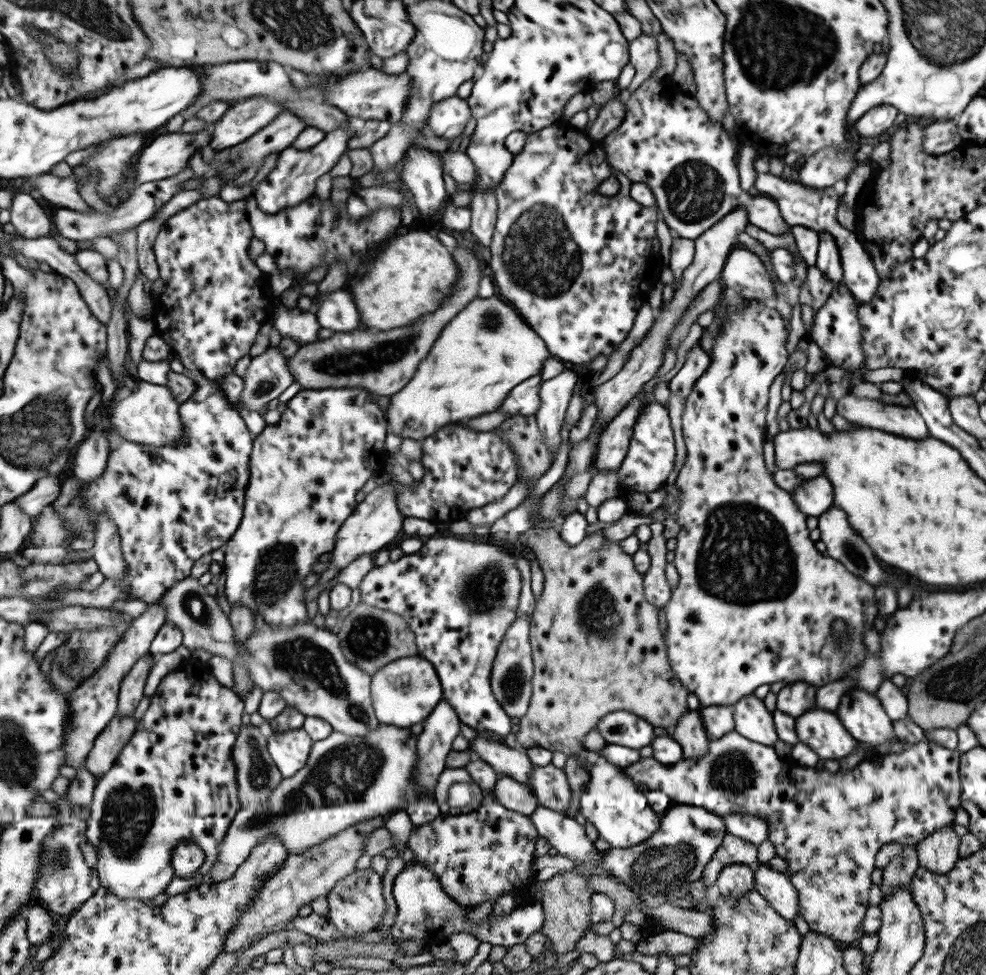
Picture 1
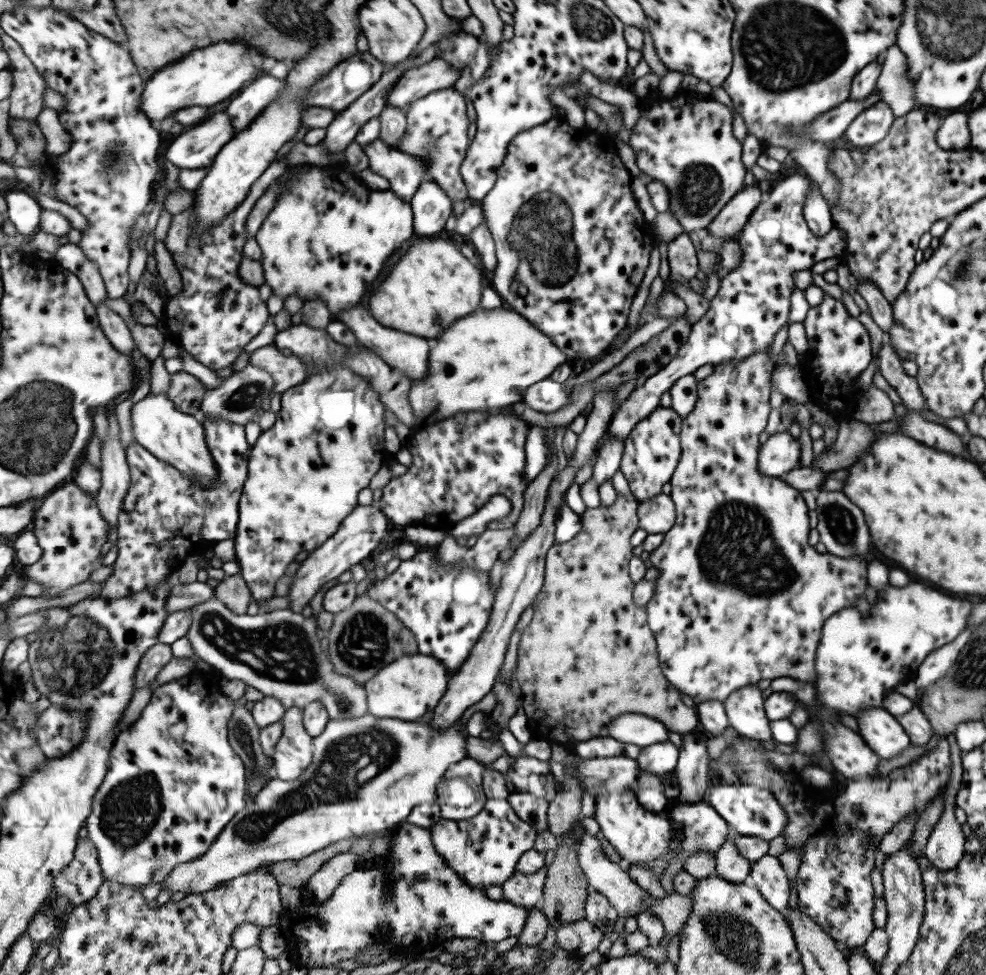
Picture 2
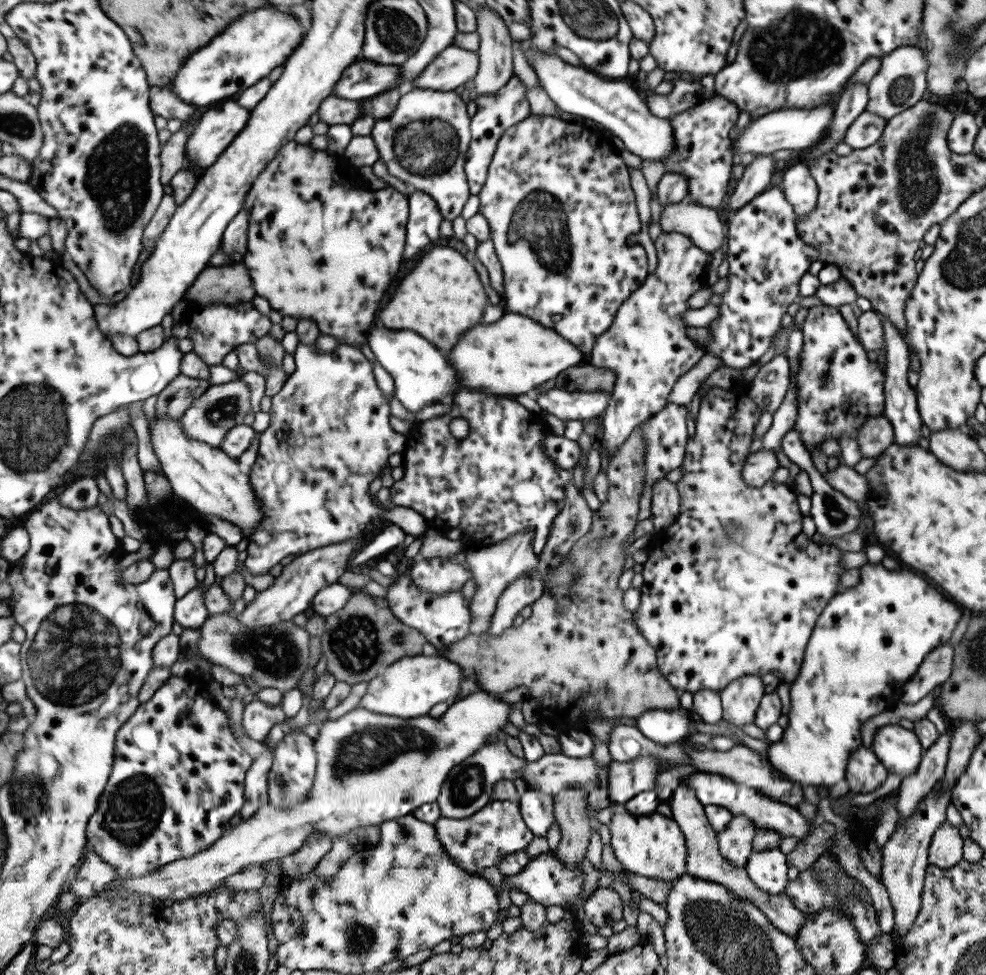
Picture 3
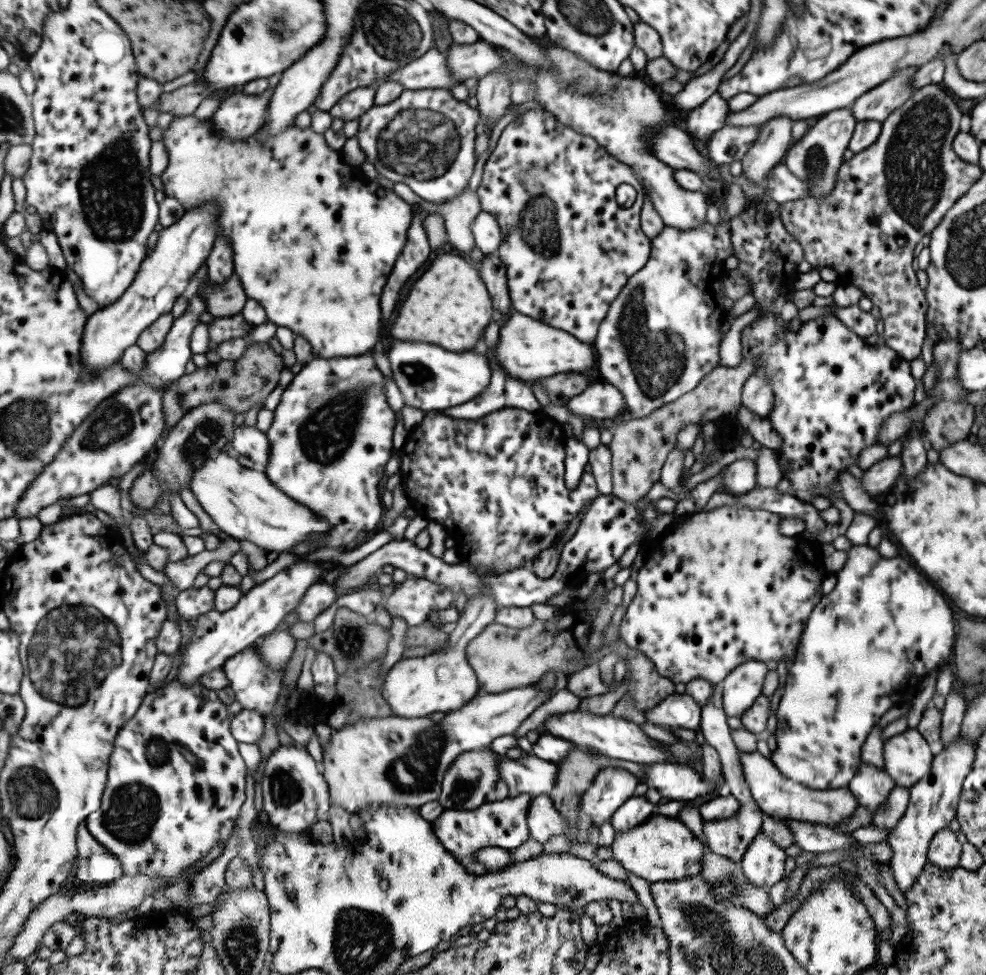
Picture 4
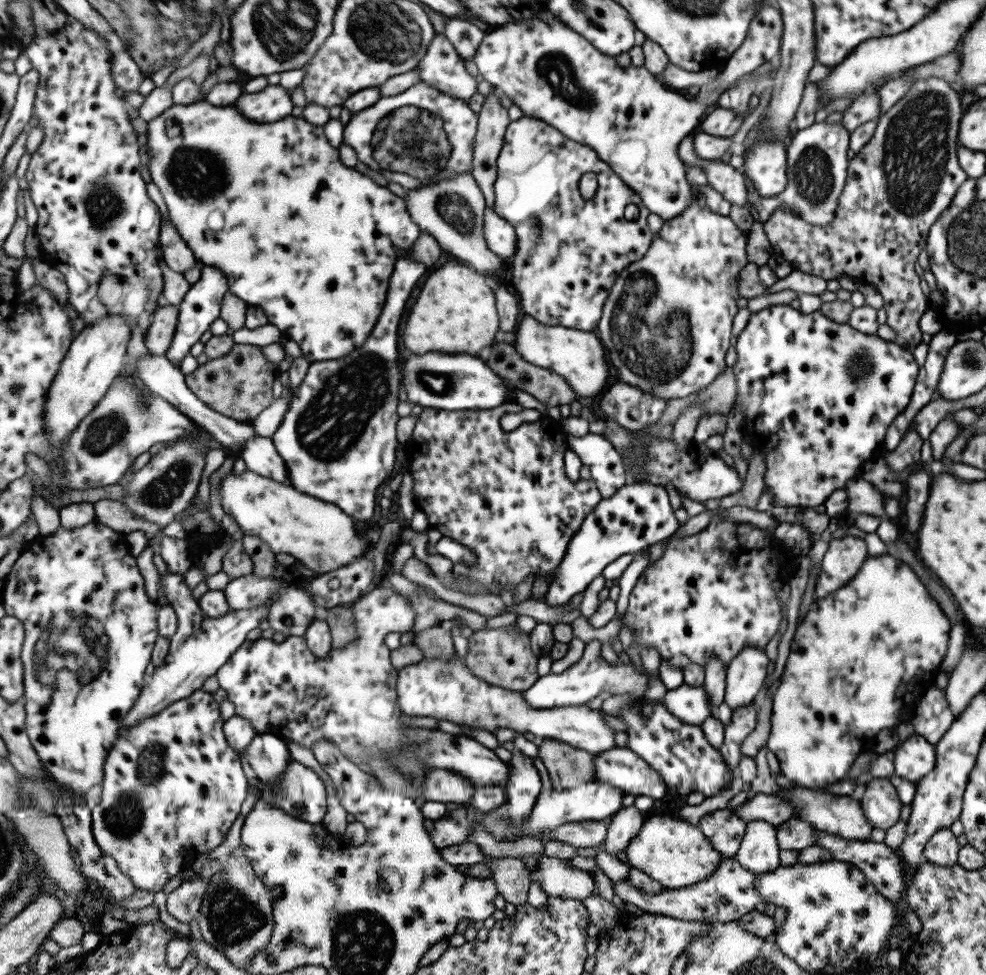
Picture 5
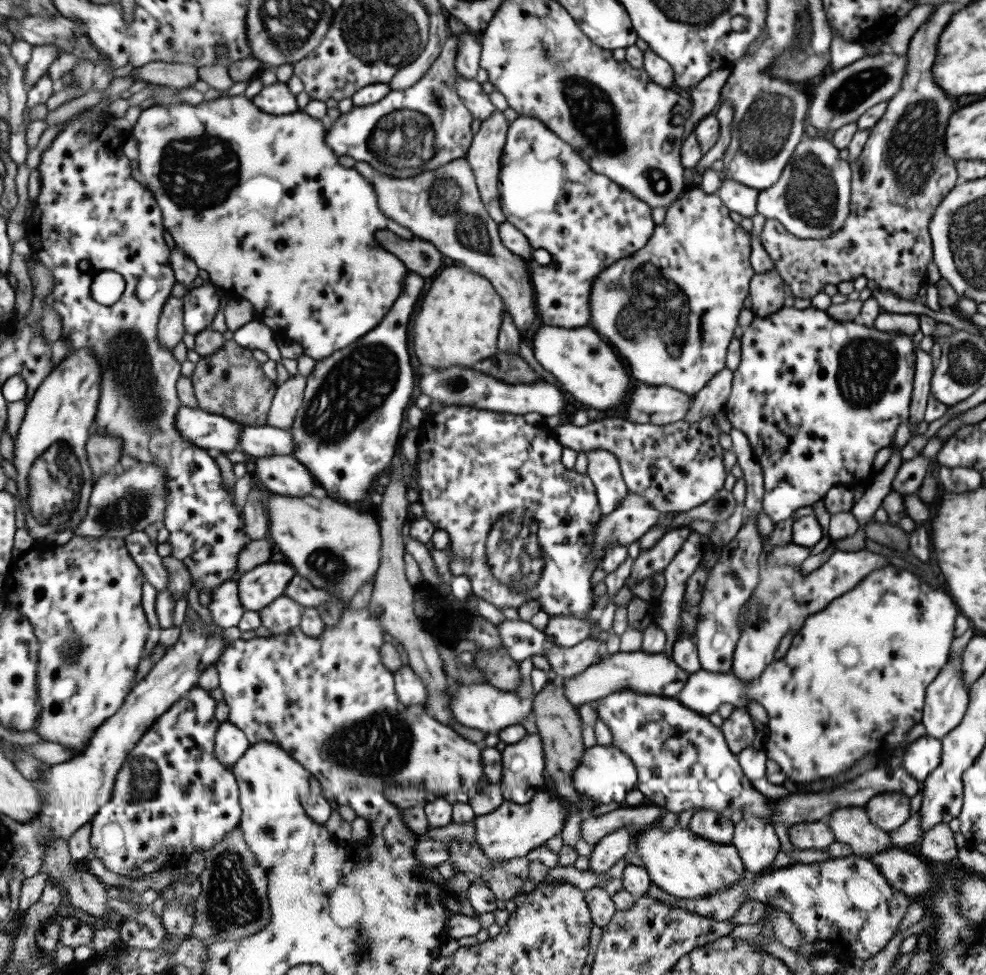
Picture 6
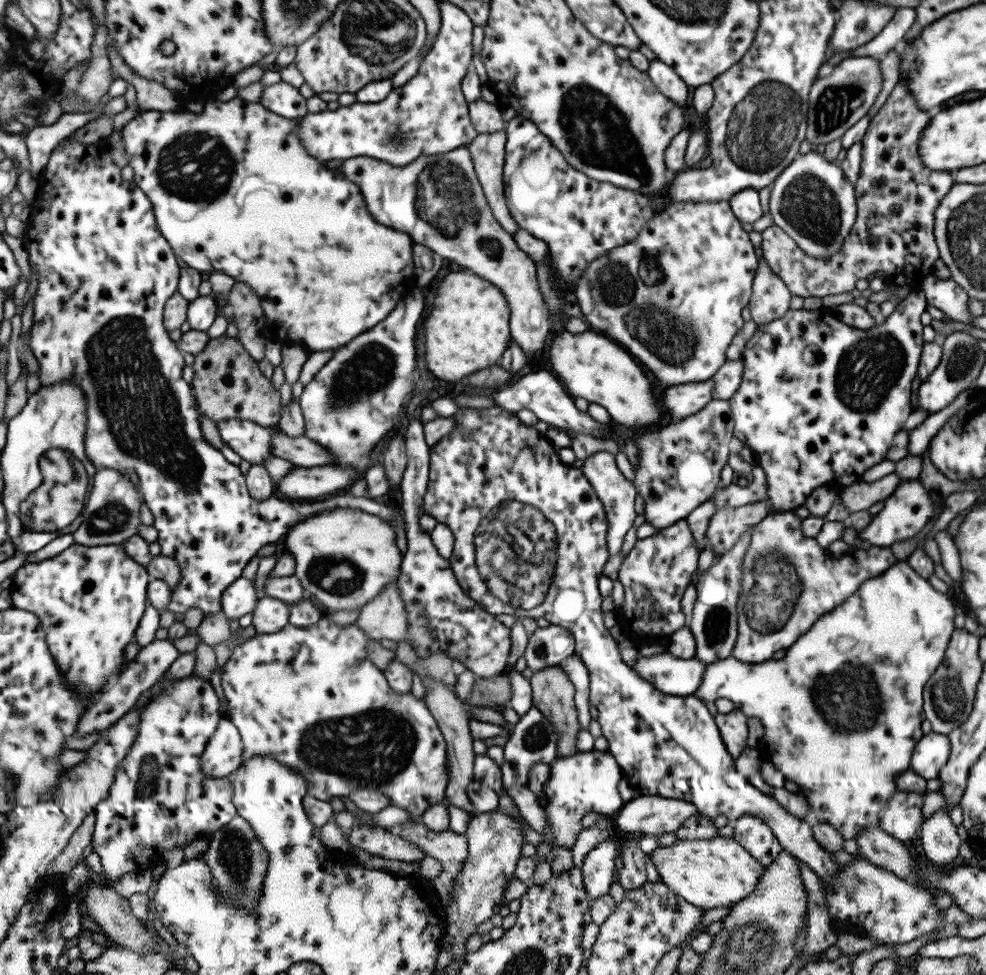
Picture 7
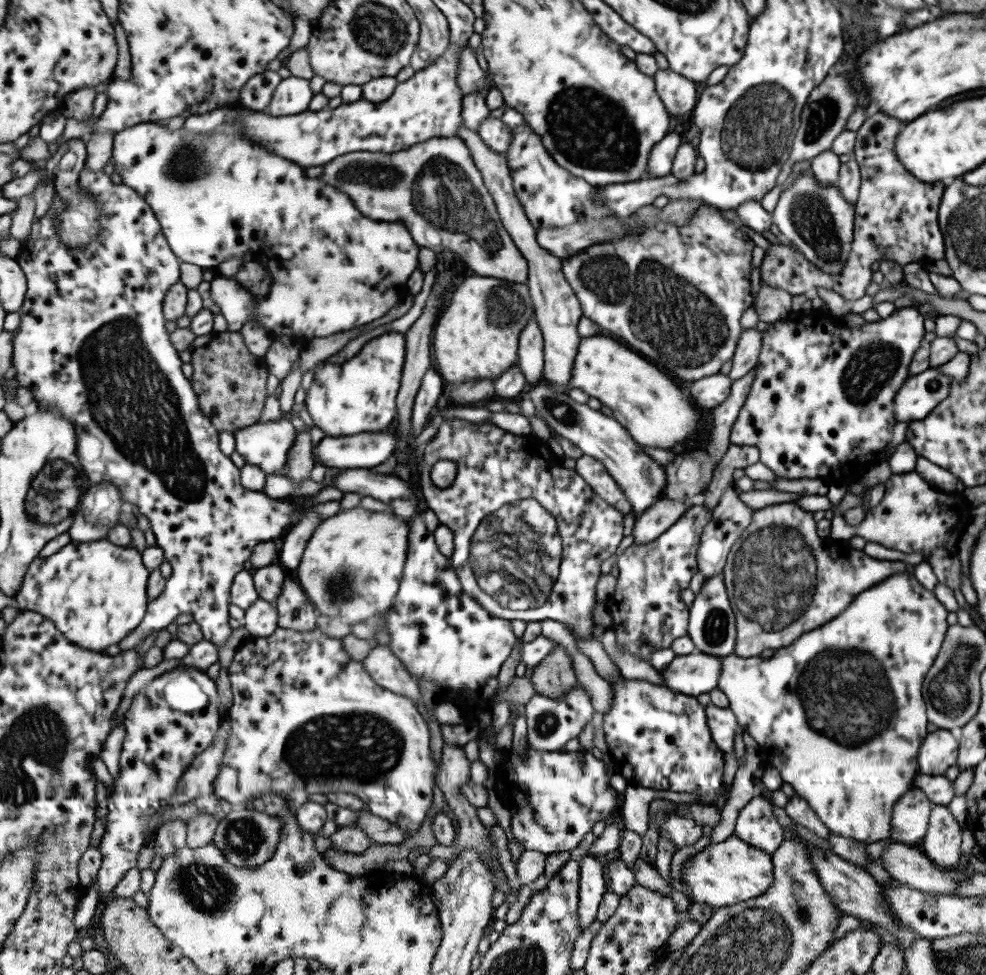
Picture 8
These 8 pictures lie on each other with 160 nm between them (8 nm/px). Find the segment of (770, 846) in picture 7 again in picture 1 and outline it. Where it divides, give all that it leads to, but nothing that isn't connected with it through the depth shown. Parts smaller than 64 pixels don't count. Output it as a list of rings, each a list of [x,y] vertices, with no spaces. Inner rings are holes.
[[[766,863],[753,866],[754,890],[770,908],[785,920],[793,922],[799,914],[797,892],[785,873],[771,869]]]

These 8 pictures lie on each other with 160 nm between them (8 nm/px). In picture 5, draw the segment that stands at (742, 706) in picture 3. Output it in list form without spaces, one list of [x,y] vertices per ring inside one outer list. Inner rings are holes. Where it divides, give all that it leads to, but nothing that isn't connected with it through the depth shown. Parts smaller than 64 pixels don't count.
[[[743,647],[725,669],[724,702],[730,709],[749,704],[765,679],[768,660],[764,648]]]

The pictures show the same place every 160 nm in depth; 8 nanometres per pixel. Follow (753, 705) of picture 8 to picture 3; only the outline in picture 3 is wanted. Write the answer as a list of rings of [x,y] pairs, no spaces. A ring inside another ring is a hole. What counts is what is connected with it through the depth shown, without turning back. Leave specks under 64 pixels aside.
[[[866,563],[863,564],[861,568],[858,568],[858,570],[858,582],[854,586],[845,588],[843,592],[836,592],[819,613],[811,634],[809,635],[807,644],[805,645],[802,663],[800,664],[797,676],[788,684],[789,710],[786,714],[788,720],[787,726],[783,729],[780,740],[770,743],[766,749],[766,760],[770,762],[771,767],[779,771],[779,773],[783,774],[785,778],[793,783],[815,788],[821,786],[829,788],[836,782],[841,782],[841,780],[845,779],[844,775],[847,759],[849,759],[851,751],[861,745],[861,737],[859,734],[861,724],[863,724],[865,720],[869,720],[869,718],[875,716],[875,714],[879,714],[879,712],[883,712],[883,710],[892,706],[893,702],[901,699],[904,684],[915,674],[922,660],[926,658],[935,647],[949,640],[951,632],[953,632],[961,616],[962,611],[959,610],[955,604],[947,602],[939,592],[935,592],[933,586],[929,586],[923,578],[915,576],[913,572],[899,570],[899,568],[887,570],[879,563]],[[679,705],[676,709],[651,709],[631,721],[635,728],[649,740],[671,744],[686,737],[692,727],[690,709]]]

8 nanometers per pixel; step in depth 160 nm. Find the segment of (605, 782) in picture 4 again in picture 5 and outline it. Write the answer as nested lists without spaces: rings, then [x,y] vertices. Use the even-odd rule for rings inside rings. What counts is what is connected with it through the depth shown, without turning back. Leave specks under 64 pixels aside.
[[[538,757],[533,759],[533,766],[535,766],[540,777],[541,788],[537,796],[537,802],[535,802],[535,805],[527,815],[527,820],[521,824],[521,830],[517,832],[517,839],[521,839],[521,837],[539,838],[543,831],[553,830],[567,822],[606,820],[611,818],[621,808],[623,793],[619,789],[611,787],[611,785],[599,784],[592,780],[592,782],[579,784],[579,786],[559,792],[551,787],[547,770]]]

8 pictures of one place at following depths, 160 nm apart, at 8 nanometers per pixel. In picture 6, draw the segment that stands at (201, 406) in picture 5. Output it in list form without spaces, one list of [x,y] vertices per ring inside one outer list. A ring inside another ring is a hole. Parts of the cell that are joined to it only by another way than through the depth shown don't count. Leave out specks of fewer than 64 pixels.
[[[243,426],[242,451],[254,457],[293,455],[296,451],[296,440],[291,429],[273,426]]]

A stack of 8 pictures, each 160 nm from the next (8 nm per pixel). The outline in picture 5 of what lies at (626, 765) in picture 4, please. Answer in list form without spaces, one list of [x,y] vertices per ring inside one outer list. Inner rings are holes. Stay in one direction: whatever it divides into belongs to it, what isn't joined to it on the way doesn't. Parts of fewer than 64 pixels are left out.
[[[553,739],[537,741],[536,749],[537,757],[547,770],[553,790],[561,792],[579,784],[592,782],[595,774],[595,755]]]

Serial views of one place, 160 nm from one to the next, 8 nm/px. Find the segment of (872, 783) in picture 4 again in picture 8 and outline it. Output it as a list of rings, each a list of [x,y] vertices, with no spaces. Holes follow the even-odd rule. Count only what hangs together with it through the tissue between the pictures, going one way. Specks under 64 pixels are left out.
[[[911,788],[891,808],[889,838],[912,846],[926,834],[932,804],[919,788]]]

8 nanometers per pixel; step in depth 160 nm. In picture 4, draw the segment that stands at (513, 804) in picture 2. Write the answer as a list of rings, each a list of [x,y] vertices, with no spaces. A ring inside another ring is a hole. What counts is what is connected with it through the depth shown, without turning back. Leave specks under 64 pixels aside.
[[[538,795],[531,798],[527,809],[528,836],[541,845],[554,835],[565,835],[567,824],[553,808],[549,796]]]

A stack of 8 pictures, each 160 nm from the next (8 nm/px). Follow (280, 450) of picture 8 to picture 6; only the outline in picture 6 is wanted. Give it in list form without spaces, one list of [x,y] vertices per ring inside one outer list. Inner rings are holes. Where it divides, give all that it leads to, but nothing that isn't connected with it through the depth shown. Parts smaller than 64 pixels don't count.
[[[182,406],[177,415],[177,428],[201,448],[224,452],[242,450],[243,425],[225,416],[207,413],[199,407]]]

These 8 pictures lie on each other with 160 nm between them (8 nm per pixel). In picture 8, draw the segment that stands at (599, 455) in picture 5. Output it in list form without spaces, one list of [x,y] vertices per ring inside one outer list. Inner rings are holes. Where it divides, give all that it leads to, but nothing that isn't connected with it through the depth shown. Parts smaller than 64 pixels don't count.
[[[581,455],[576,458],[574,470],[599,498],[618,510],[623,517],[628,512],[635,516],[625,495],[620,492],[616,482],[607,474],[605,467],[598,460]]]

